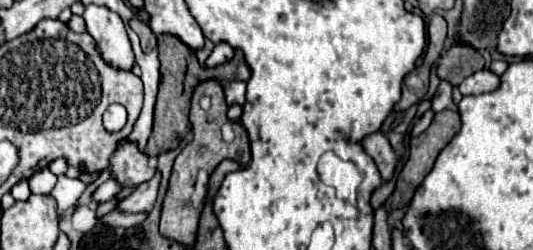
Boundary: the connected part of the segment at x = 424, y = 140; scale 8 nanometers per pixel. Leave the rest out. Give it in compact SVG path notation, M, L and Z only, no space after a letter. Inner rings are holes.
M441 111L441 113L435 113L435 117L433 117L433 121L431 121L431 125L429 125L427 131L423 131L419 137L411 139L409 161L407 161L405 167L401 169L399 179L397 179L397 187L395 187L393 195L391 195L391 207L393 207L393 209L405 209L405 207L411 203L411 199L413 199L417 187L419 187L421 181L427 177L427 173L433 169L437 155L439 155L441 149L455 137L455 133L457 133L459 129L461 129L459 111Z

